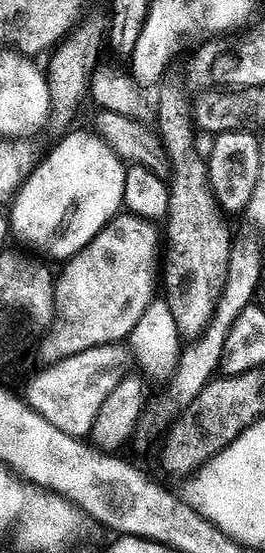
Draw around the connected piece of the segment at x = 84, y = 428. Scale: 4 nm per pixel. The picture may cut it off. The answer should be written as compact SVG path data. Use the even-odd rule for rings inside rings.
M107 343L104 347L95 347L86 353L78 353L69 359L49 366L28 387L26 402L54 429L62 429L70 437L81 441L87 440L92 433L92 423L102 409L102 401L122 385L122 381L133 374L134 355L127 346Z

